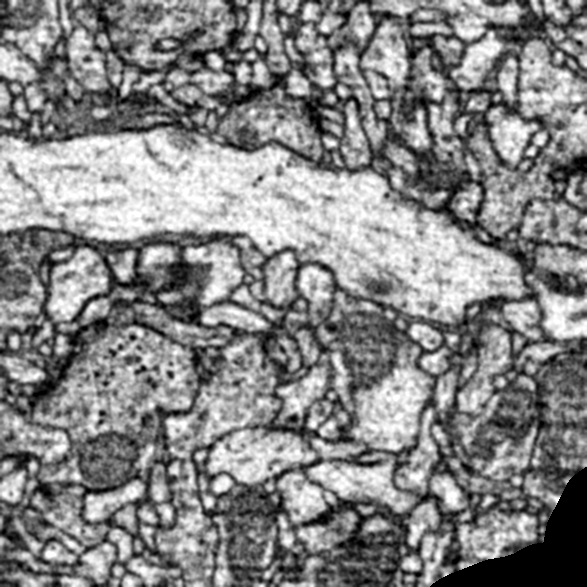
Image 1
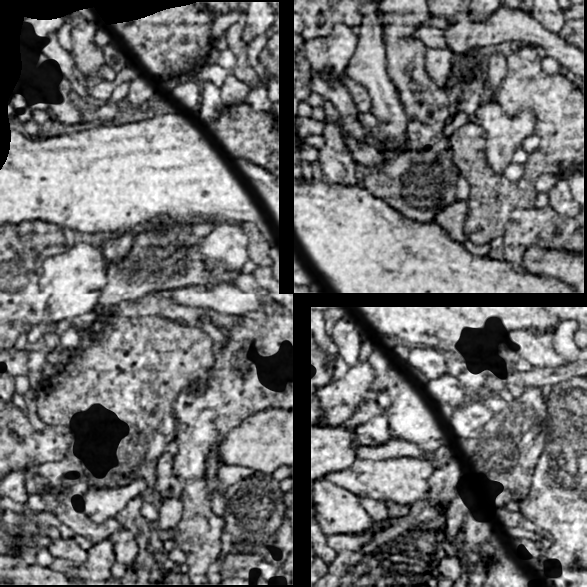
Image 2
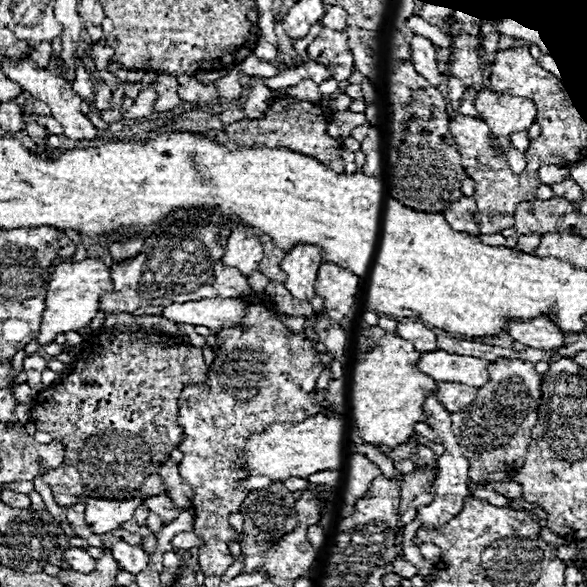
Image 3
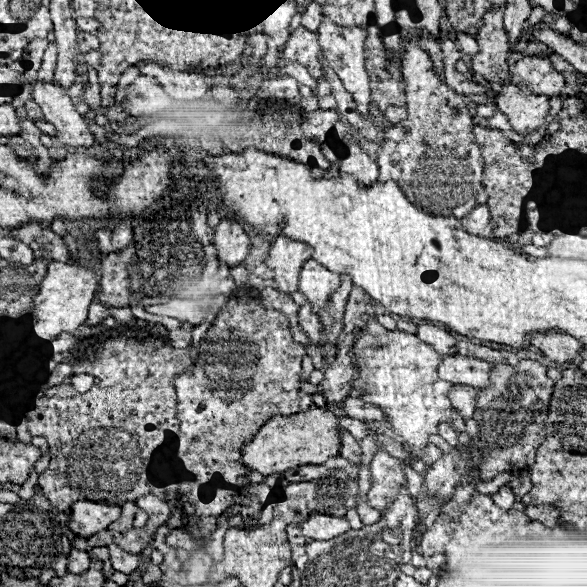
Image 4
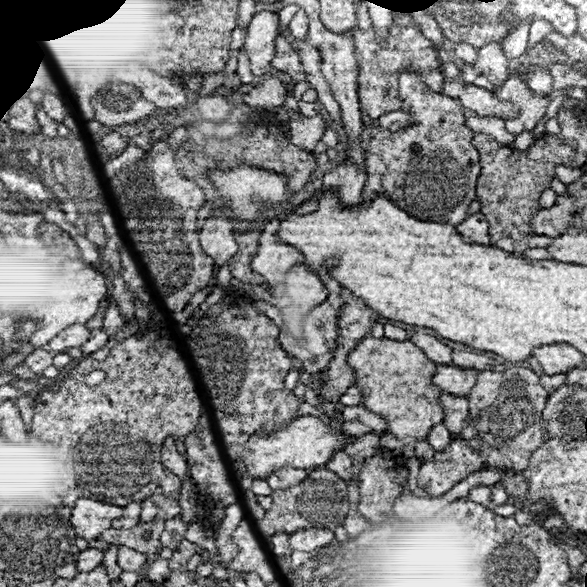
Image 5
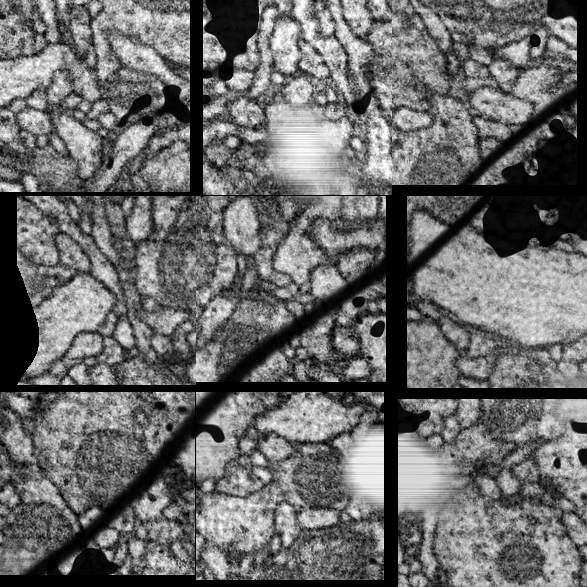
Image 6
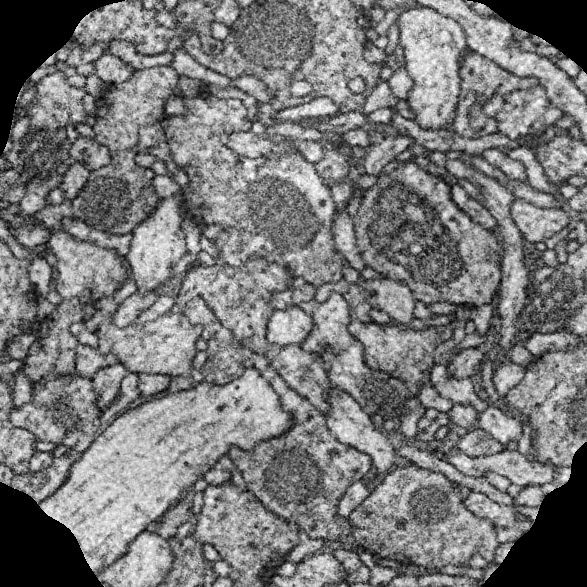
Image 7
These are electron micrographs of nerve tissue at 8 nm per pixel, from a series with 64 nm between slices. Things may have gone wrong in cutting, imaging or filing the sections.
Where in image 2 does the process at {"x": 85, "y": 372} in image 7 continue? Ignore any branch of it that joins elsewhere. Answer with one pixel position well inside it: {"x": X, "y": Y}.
{"x": 471, "y": 421}

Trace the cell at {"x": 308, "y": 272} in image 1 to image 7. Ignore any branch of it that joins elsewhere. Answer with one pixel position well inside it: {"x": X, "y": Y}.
{"x": 291, "y": 327}

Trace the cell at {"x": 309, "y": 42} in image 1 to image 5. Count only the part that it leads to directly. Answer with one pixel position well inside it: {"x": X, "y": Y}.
{"x": 286, "y": 59}

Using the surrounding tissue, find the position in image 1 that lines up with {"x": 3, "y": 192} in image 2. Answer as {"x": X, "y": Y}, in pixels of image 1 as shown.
{"x": 6, "y": 199}

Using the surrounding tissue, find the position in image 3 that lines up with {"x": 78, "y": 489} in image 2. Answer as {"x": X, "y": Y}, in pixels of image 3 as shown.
{"x": 80, "y": 496}

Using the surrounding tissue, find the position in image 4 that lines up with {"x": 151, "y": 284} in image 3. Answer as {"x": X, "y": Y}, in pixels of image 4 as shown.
{"x": 141, "y": 283}

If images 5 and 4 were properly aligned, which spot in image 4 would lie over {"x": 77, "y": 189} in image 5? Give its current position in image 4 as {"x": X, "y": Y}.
{"x": 61, "y": 197}

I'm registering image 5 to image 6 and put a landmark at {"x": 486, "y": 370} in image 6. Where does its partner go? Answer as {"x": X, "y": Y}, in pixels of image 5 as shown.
{"x": 469, "y": 389}

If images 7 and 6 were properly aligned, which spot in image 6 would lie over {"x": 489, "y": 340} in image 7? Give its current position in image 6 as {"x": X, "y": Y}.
{"x": 224, "y": 118}

